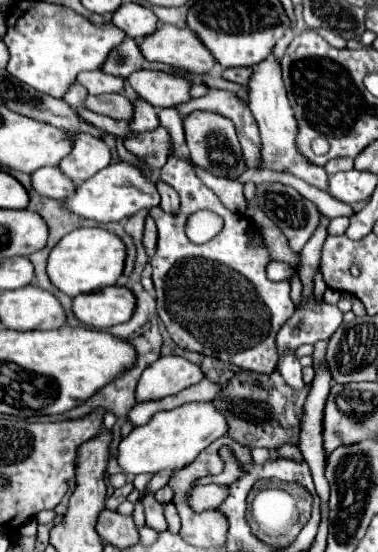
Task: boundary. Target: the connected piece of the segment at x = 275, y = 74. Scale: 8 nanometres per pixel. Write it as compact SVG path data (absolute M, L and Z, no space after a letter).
M275 54L267 56L263 62L259 62L255 66L253 76L247 82L247 98L249 98L249 108L253 118L259 124L259 132L261 132L261 158L259 158L259 170L269 168L275 172L289 172L301 180L305 180L307 184L325 190L327 188L327 172L319 166L313 166L311 162L307 162L295 148L295 136L297 136L297 122L293 116L293 110L289 106L287 100L287 92L285 92L285 84L281 78L281 64L275 58Z

